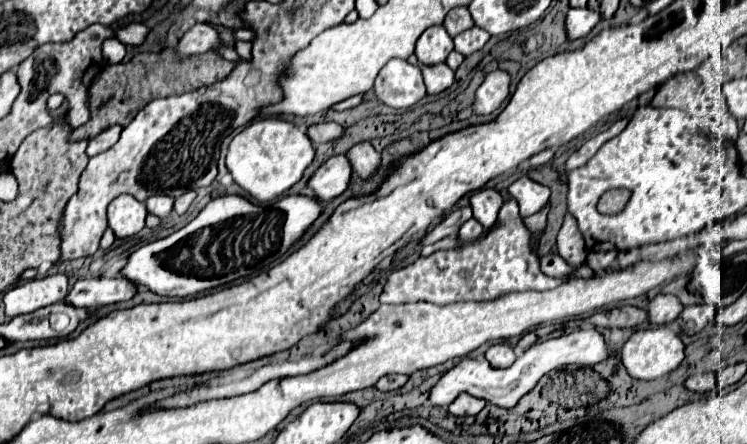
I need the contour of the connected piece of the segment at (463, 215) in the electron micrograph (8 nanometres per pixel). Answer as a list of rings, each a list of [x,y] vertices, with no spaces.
[[[464,207],[464,209],[454,209],[450,215],[446,215],[424,239],[422,239],[422,245],[432,245],[444,237],[450,237],[454,233],[458,233],[460,225],[464,221],[468,221],[472,217],[472,209],[470,207]]]

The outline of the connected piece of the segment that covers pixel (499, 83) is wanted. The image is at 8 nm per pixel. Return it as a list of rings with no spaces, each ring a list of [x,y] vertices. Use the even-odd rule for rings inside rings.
[[[494,71],[488,73],[484,83],[476,91],[476,103],[474,103],[474,113],[476,115],[490,115],[496,111],[502,101],[508,97],[508,87],[510,87],[510,75],[506,71]]]

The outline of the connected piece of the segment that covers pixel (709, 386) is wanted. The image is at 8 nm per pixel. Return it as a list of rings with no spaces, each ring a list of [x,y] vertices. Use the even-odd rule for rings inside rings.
[[[700,373],[690,377],[684,387],[692,393],[710,393],[716,387],[716,375],[714,373]]]

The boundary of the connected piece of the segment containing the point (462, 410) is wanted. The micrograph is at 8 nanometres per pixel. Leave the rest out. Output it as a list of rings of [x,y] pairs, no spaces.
[[[464,393],[464,395],[460,395],[460,397],[456,397],[456,399],[452,401],[450,413],[456,415],[456,417],[476,415],[476,413],[482,411],[482,407],[484,407],[484,401],[482,401],[482,399],[474,399],[474,397],[470,397],[470,395]]]

